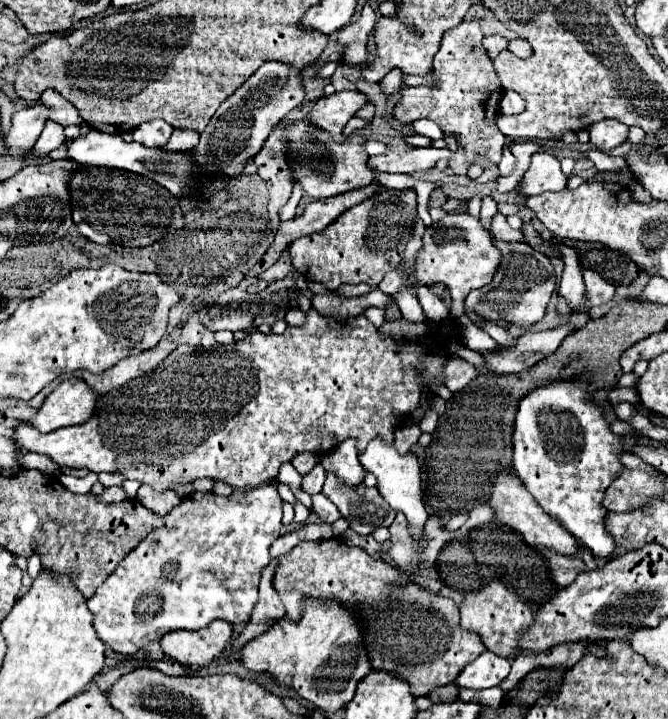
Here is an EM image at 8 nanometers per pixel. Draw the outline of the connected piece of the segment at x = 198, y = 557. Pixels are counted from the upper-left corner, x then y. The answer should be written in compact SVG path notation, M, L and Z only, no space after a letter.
M262 485L254 491L234 491L230 497L216 493L192 493L164 517L164 527L146 535L146 539L118 565L118 569L98 587L88 609L98 637L122 655L134 655L152 639L176 629L202 629L214 619L228 623L246 623L258 603L258 583L262 569L270 563L270 545L278 539L282 527L282 499L274 485Z

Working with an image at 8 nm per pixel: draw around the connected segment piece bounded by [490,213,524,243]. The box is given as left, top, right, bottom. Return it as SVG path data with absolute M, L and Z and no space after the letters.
M495 215L492 219L492 230L490 234L496 239L502 239L502 241L508 241L508 243L512 243L512 241L518 241L518 243L522 243L524 241L524 233L522 233L522 229L518 229L518 231L514 231L508 223L506 223L506 217L504 215Z

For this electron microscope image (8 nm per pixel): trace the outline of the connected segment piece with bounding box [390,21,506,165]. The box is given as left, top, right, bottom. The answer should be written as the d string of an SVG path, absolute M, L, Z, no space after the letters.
M464 21L456 29L450 29L442 37L440 51L434 57L438 83L434 87L406 87L390 113L402 125L414 123L418 119L430 119L438 123L444 135L454 135L458 139L460 147L466 151L468 165L476 163L476 155L490 159L490 163L500 163L502 147L506 143L504 133L500 133L496 127L502 85L494 63L482 45L482 39L484 35L476 21Z

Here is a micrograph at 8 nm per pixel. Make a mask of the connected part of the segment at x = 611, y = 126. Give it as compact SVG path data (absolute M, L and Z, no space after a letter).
M604 119L592 125L590 139L598 149L614 149L626 141L626 135L628 135L628 125L614 119Z

